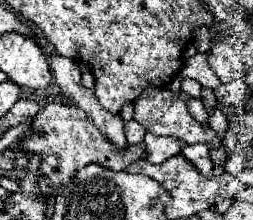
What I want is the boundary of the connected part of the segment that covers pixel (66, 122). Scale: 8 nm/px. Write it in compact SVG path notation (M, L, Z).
M48 104L42 108L42 112L32 122L34 136L30 140L24 140L22 148L28 154L40 154L42 156L42 168L38 170L38 186L42 194L56 196L58 188L62 184L70 184L70 178L74 172L86 164L102 164L110 170L124 170L136 160L142 160L146 156L146 148L142 144L128 144L126 148L114 146L86 116L84 110L78 106L66 106L66 104Z

